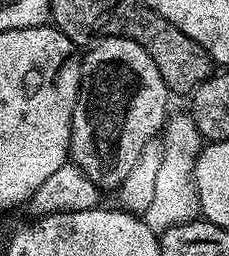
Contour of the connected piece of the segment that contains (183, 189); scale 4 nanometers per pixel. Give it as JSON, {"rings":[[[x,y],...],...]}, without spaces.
{"rings":[[[189,118],[177,120],[174,124],[173,121],[166,123],[163,136],[165,157],[156,175],[155,198],[143,214],[146,226],[158,234],[166,232],[168,228],[186,224],[198,215],[197,191],[193,185],[193,167],[203,147],[201,132]]]}

